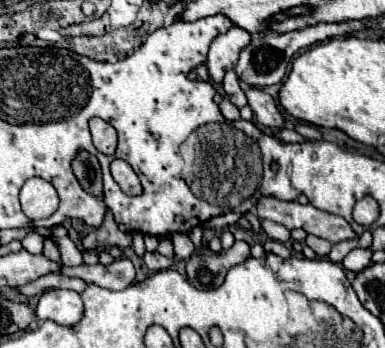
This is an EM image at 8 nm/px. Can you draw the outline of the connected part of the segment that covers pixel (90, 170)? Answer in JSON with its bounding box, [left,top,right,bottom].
[71,150,103,198]

